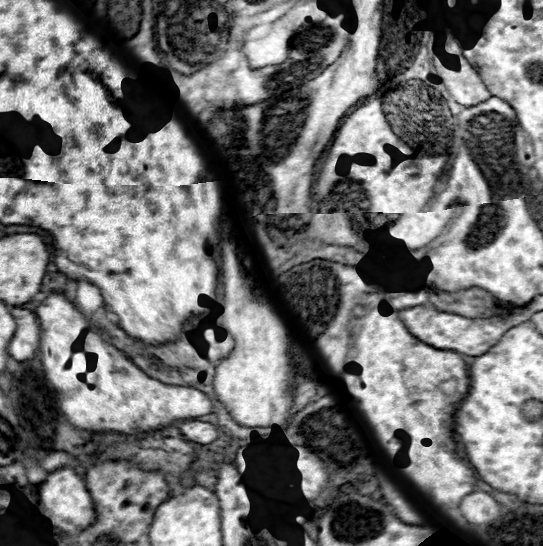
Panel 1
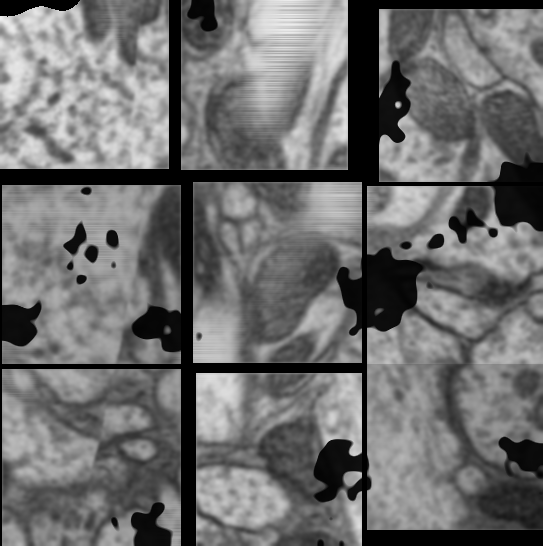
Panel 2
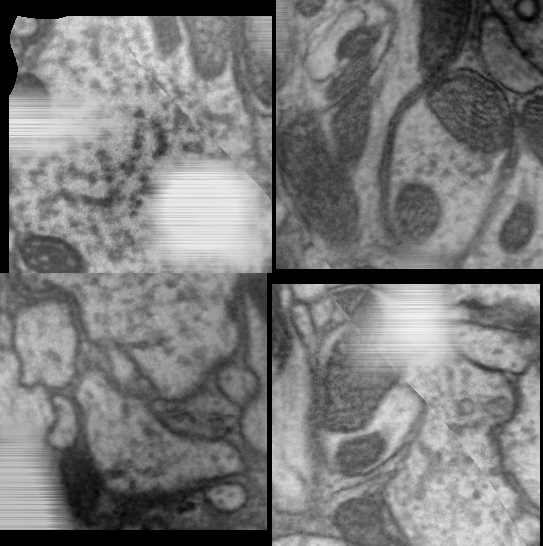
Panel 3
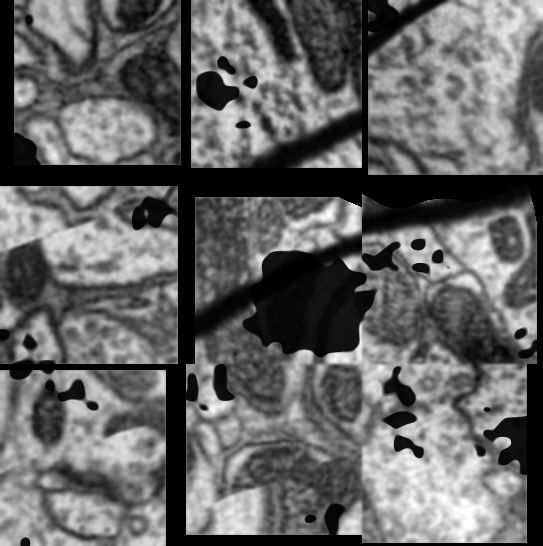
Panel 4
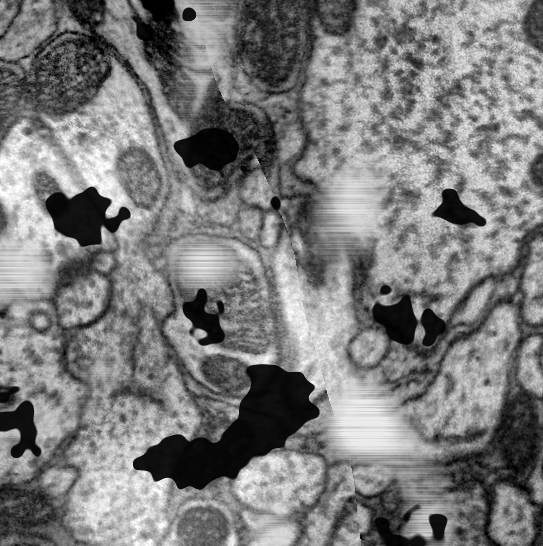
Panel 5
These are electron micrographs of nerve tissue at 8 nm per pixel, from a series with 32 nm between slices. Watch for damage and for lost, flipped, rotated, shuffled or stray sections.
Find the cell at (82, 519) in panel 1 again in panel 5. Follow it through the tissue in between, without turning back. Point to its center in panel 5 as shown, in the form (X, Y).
(512, 527)

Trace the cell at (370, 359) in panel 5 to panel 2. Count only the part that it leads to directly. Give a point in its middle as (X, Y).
(154, 351)

